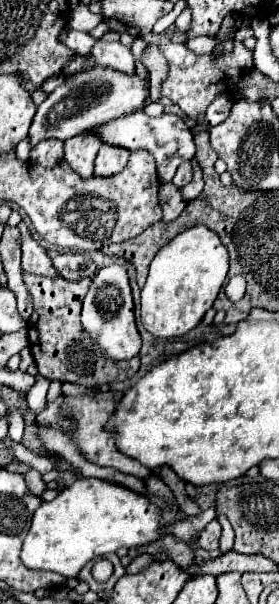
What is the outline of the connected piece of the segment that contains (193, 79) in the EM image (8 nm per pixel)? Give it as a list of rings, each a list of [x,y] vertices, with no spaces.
[[[235,42],[235,48],[231,54],[225,56],[193,56],[193,52],[185,44],[165,44],[159,46],[167,64],[169,64],[169,74],[161,82],[161,96],[173,100],[179,106],[179,96],[197,96],[197,92],[207,92],[213,94],[213,78],[243,78],[241,72],[253,70],[253,50],[247,50],[241,42]]]

